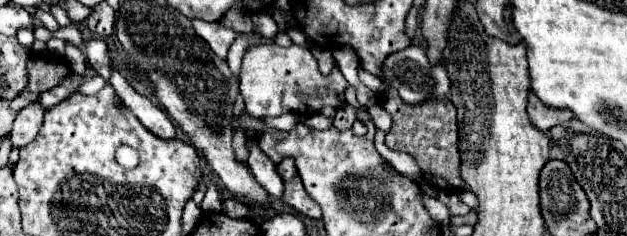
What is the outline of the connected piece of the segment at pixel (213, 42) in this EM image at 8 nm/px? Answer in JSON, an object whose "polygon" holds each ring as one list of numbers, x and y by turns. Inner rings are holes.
{"polygon":[[193,19,193,29,209,43,212,51,215,51,219,57,227,57,229,45,235,39,235,31,221,25,221,23,205,23,199,19]]}

